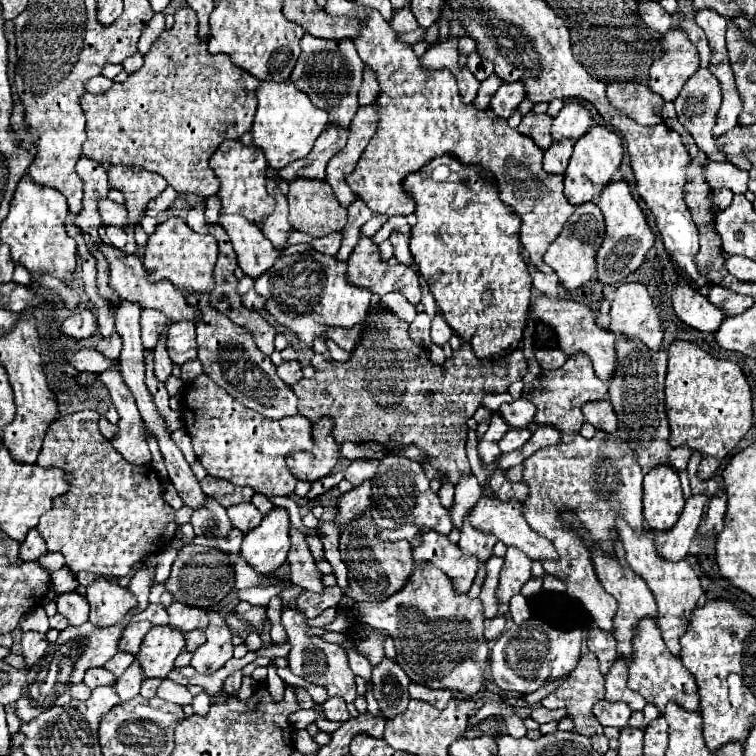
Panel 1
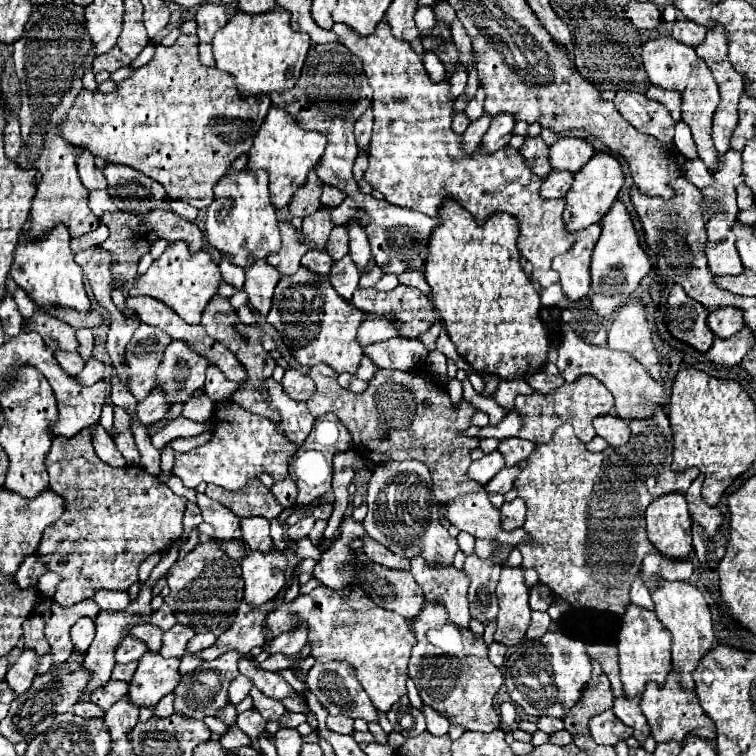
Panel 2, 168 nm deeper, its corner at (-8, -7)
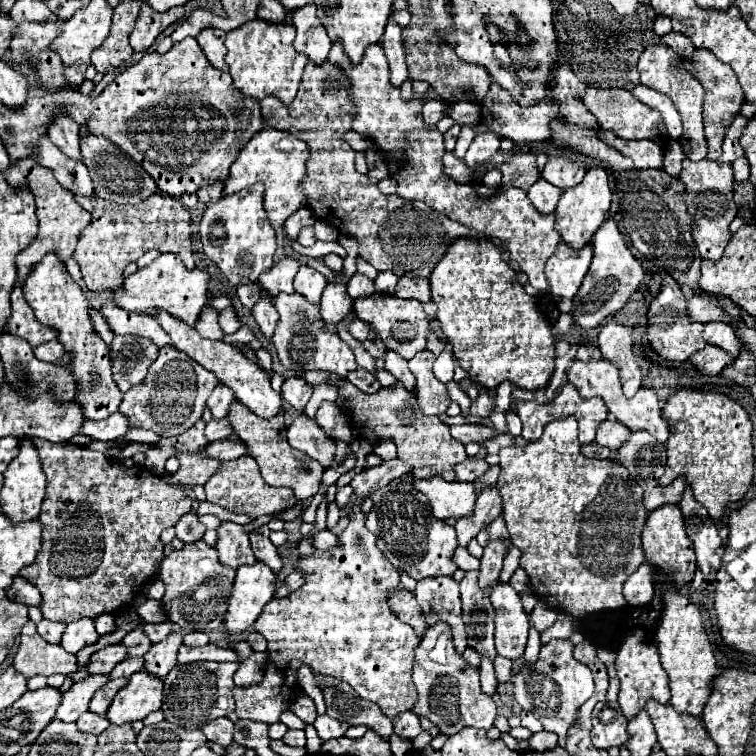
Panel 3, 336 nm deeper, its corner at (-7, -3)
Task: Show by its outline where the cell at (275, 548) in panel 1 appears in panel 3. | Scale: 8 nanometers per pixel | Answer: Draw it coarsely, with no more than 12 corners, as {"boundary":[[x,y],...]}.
{"boundary":[[237,568],[223,630],[245,632],[273,598],[275,572]]}

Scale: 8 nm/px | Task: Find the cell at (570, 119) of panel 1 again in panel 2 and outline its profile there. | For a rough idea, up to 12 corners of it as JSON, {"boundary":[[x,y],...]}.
{"boundary":[[560,136],[550,146],[552,170],[578,172],[594,154],[586,138]]}

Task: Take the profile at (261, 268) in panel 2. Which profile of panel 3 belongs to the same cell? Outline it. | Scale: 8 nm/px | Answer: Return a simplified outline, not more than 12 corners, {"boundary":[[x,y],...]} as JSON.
{"boundary":[[269,296],[253,306],[253,318],[263,336],[275,332],[279,312]]}

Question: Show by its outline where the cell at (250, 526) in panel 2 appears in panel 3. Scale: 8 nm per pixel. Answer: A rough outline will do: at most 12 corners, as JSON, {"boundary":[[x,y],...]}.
{"boundary":[[251,532],[255,558],[275,574],[283,568],[271,540]]}

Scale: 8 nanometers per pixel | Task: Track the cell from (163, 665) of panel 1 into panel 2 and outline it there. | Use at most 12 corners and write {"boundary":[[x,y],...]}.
{"boundary":[[146,652],[130,698],[154,706],[180,682],[180,658]]}

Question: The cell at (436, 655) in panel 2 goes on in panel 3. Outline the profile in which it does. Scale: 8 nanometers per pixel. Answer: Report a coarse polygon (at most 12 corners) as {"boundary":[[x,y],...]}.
{"boundary":[[447,624],[415,652],[417,702],[447,736],[497,716],[479,670],[465,668]]}

